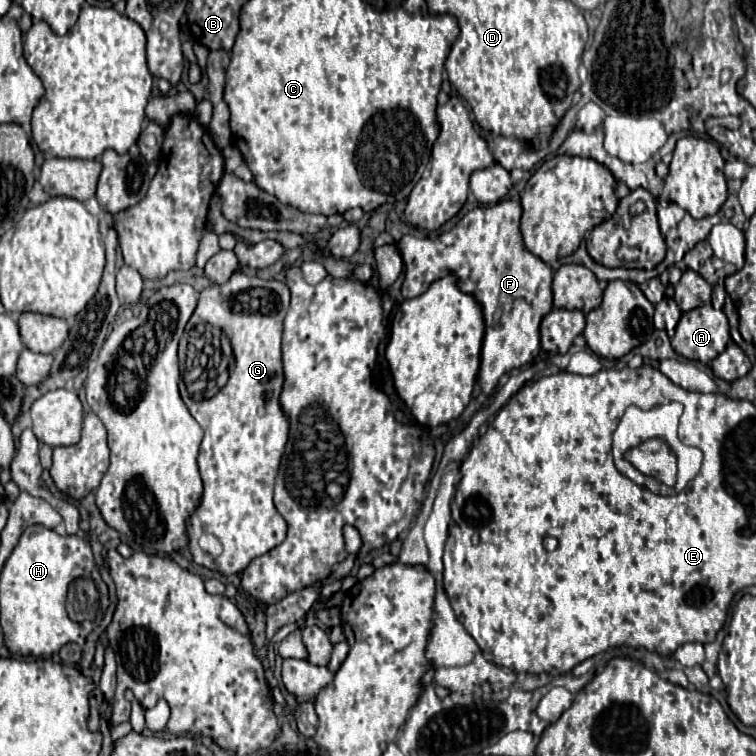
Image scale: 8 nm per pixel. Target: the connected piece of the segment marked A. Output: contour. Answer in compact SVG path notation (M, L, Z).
M705 303L681 315L671 345L677 355L707 365L725 351L729 339L725 313L713 309L711 303Z

